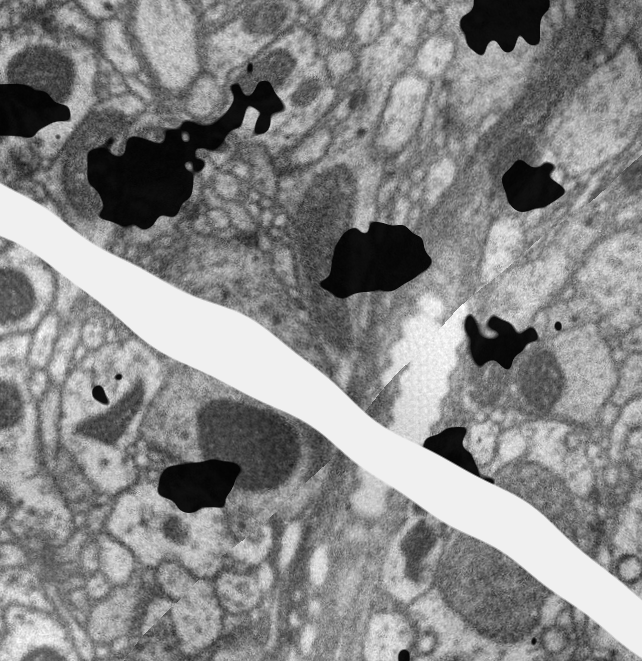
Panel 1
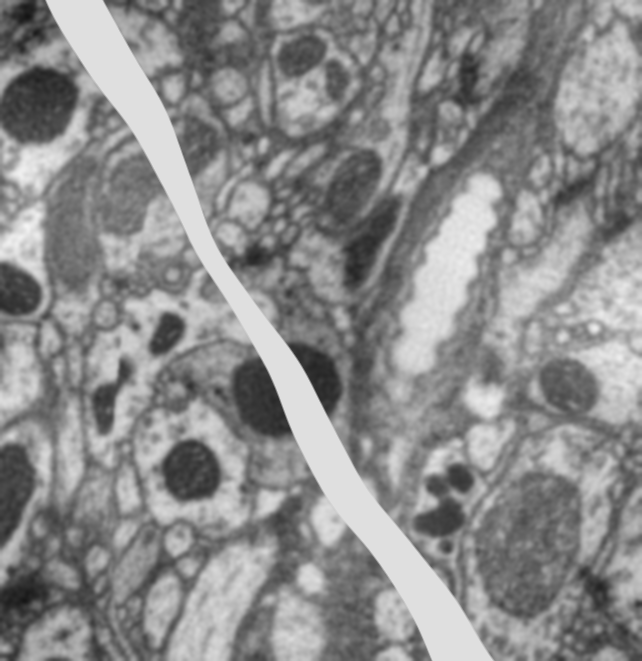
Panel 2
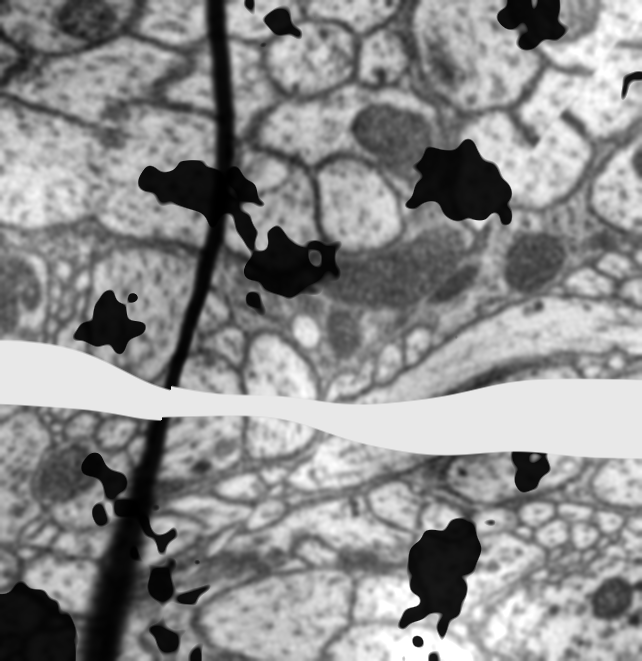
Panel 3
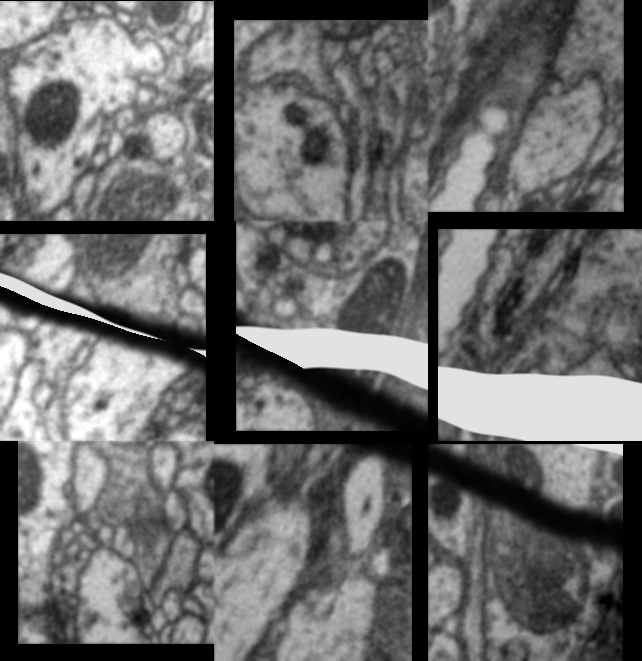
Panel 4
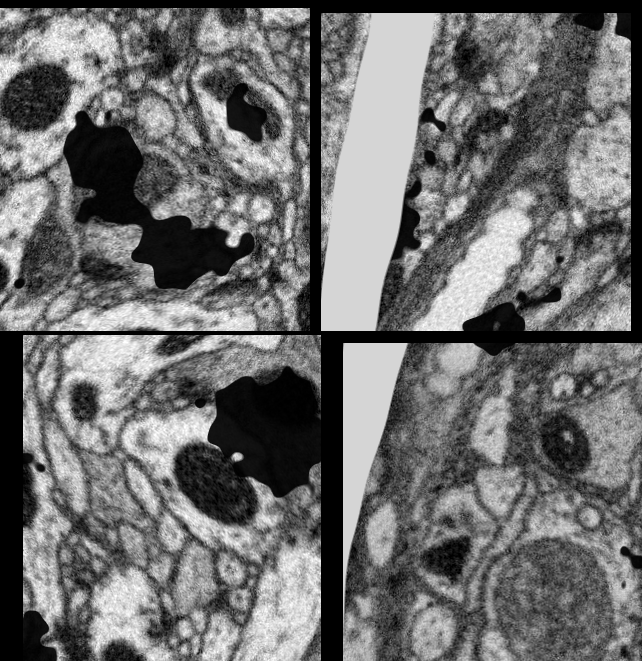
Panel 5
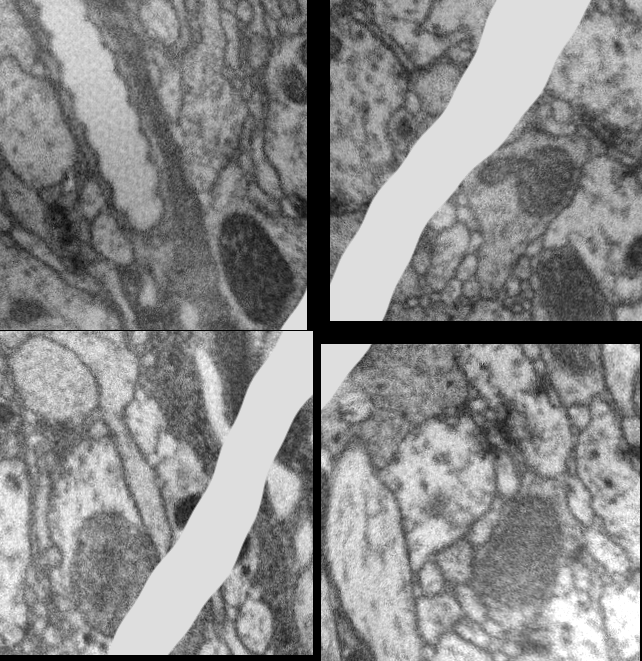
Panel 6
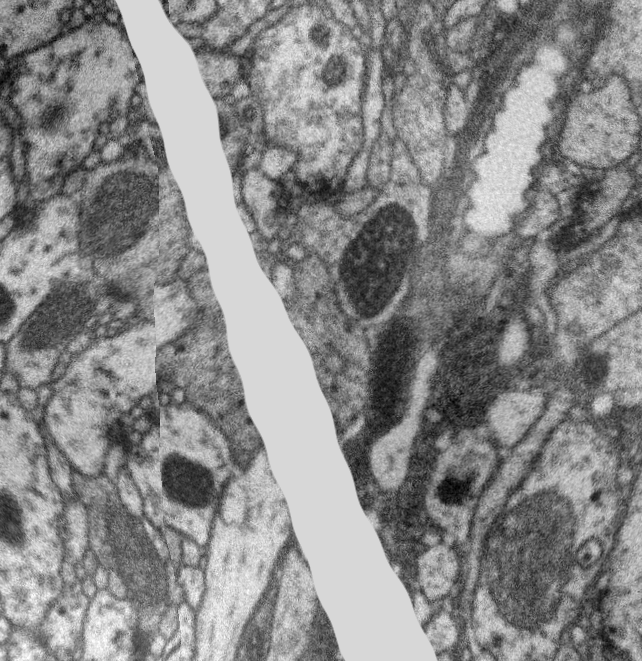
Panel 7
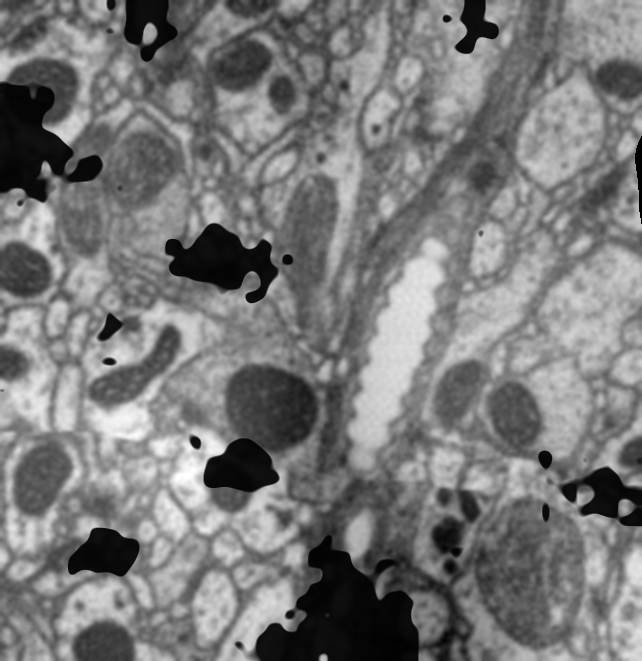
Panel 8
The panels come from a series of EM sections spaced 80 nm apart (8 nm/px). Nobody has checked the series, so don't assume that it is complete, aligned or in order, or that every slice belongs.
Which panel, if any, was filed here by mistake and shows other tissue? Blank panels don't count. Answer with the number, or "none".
3

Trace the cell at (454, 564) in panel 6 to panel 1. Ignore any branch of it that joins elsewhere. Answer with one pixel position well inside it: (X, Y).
(112, 618)

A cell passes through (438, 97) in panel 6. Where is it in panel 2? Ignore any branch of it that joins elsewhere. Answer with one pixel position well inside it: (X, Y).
(230, 84)

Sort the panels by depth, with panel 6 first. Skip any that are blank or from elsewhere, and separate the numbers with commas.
6, 7, 4, 5, 2, 8, 1

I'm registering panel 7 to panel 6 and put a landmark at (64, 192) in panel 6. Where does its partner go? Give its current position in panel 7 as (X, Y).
(579, 174)

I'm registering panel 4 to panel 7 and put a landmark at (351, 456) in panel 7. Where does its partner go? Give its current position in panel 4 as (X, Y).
(327, 485)

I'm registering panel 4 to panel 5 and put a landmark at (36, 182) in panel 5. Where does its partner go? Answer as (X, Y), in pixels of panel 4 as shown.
(47, 238)

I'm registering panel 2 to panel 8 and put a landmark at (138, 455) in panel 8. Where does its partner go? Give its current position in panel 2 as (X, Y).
(98, 467)

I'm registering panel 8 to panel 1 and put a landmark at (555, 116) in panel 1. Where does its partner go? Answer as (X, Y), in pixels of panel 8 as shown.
(516, 134)

